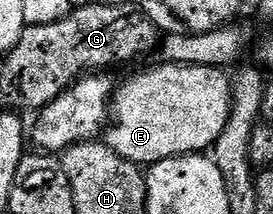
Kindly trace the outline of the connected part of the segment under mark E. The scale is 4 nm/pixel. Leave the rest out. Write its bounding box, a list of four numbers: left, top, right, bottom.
[107,62,233,166]

